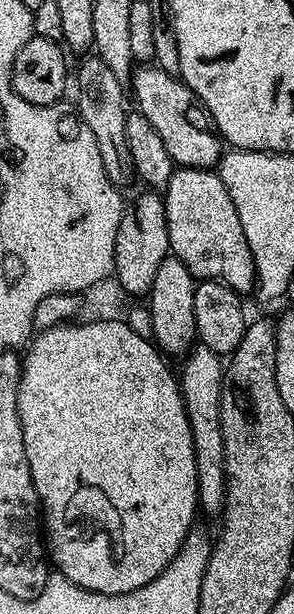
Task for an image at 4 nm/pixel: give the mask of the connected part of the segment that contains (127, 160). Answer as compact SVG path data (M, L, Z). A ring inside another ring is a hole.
M97 56L86 58L78 66L78 106L76 113L79 118L92 128L92 136L96 136L96 148L100 148L100 160L104 160L104 172L111 184L126 188L136 175L132 164L132 152L128 152L128 135L124 133L124 124L128 107L126 98L122 95L124 84L116 80L108 69L108 64Z

